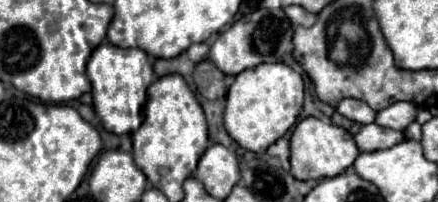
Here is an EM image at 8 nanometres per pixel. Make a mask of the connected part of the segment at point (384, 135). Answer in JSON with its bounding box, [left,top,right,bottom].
[355,123,403,151]

